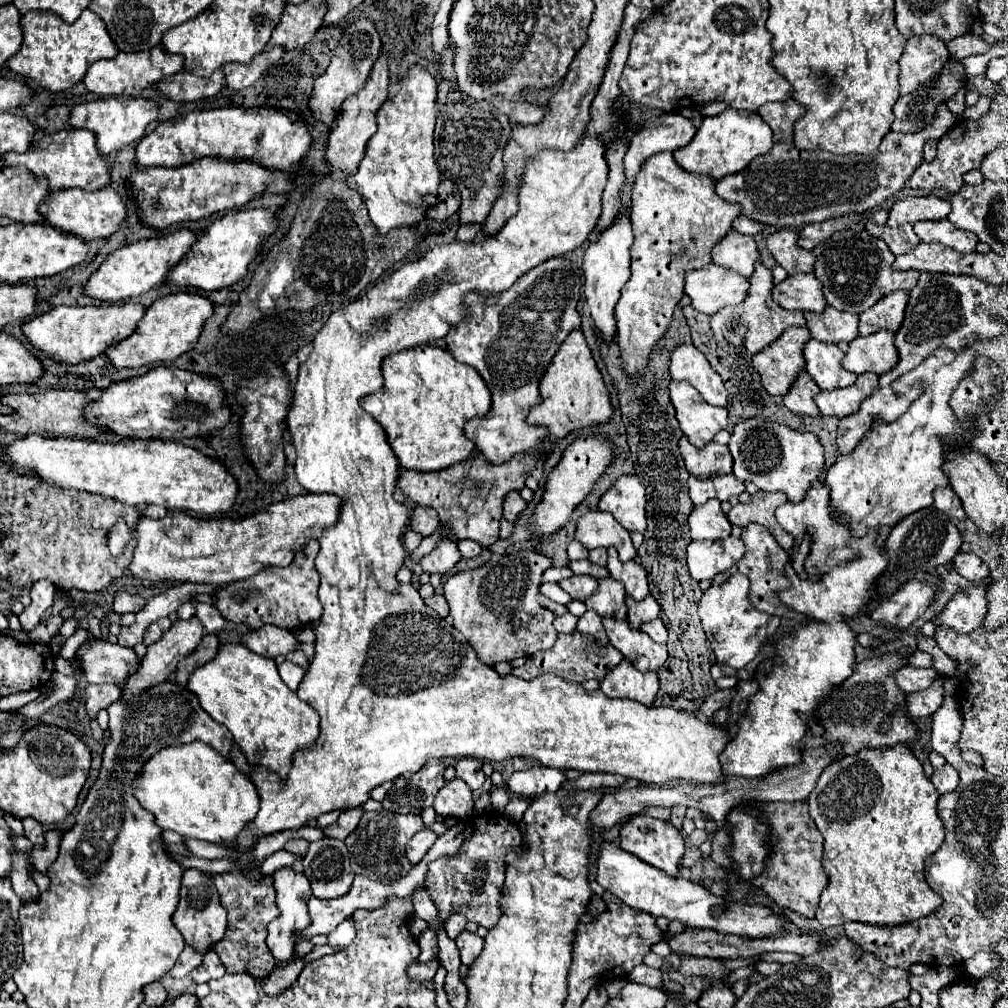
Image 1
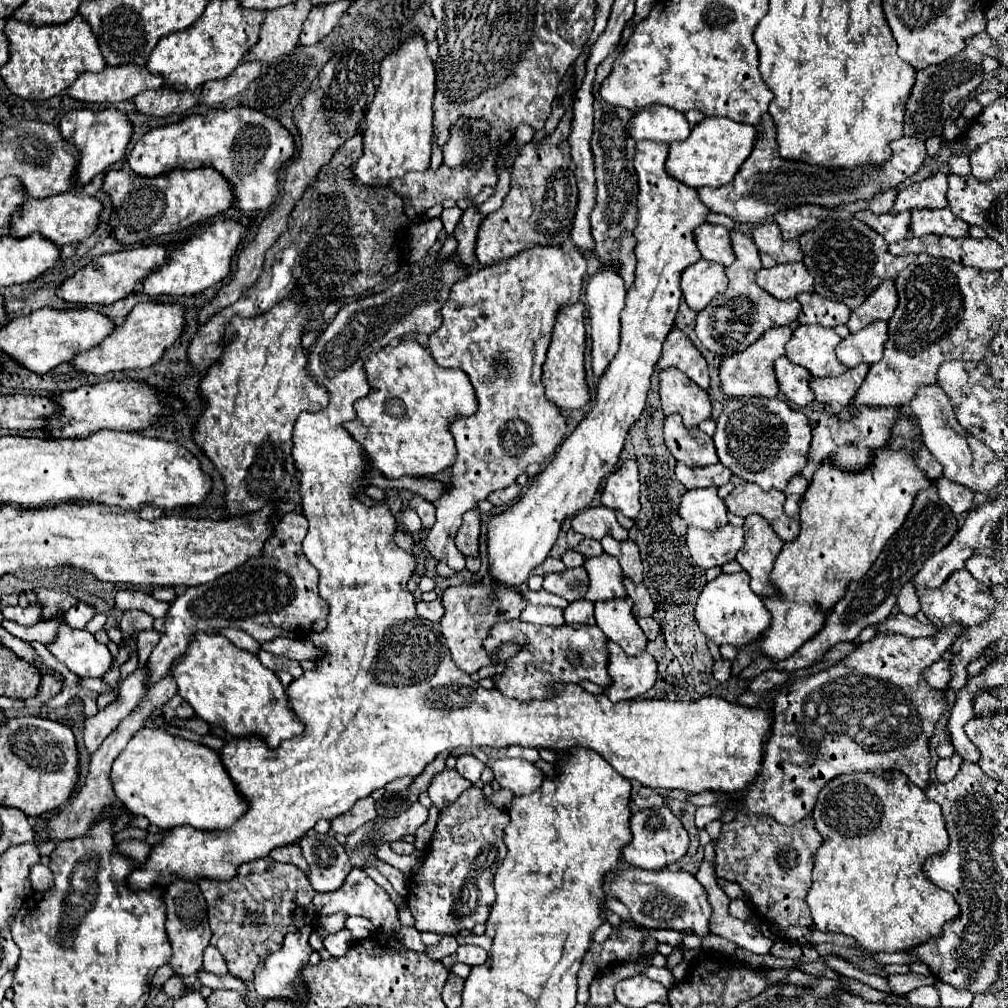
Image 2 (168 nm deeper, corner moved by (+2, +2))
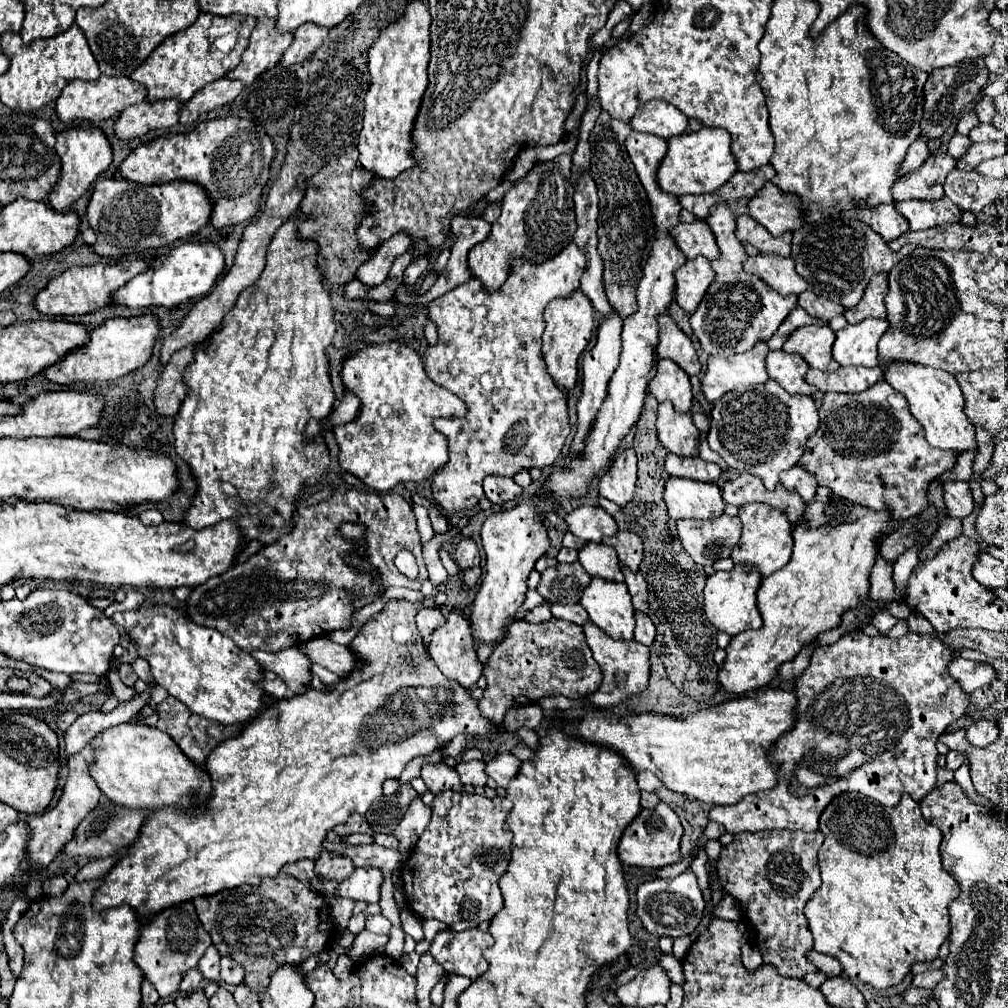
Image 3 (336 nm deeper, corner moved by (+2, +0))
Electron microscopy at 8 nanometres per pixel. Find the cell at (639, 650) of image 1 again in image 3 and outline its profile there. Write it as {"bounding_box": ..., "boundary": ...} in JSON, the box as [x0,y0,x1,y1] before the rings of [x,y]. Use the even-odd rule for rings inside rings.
{"bounding_box":[581,577,635,641],"boundary":[[[593,577],[581,597],[581,605],[587,609],[589,619],[611,639],[633,641],[635,611],[625,583],[609,585],[609,581]]]}

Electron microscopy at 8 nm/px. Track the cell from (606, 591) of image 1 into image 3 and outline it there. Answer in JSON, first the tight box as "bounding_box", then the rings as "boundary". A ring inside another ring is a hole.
{"bounding_box":[579,543,625,583],"boundary":[[[587,543],[587,547],[579,551],[579,563],[591,577],[601,577],[615,583],[625,581],[617,559],[617,551],[603,543]]]}

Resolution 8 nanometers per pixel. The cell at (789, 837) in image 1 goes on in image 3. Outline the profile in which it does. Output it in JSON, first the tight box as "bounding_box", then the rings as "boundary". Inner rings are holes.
{"bounding_box":[717,831,823,979],"boundary":[[[757,831],[737,833],[729,845],[721,849],[717,861],[719,881],[725,893],[741,903],[741,911],[757,931],[757,945],[763,961],[775,965],[781,975],[801,979],[805,973],[815,971],[807,961],[807,951],[813,947],[807,917],[803,915],[805,903],[821,885],[817,851],[823,845],[823,833],[813,831]]]}

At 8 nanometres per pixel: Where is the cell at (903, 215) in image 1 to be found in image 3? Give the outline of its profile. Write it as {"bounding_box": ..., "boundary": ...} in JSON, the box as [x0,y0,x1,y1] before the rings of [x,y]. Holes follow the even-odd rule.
{"bounding_box":[893,155,955,201],"boundary":[[[949,155],[929,157],[917,171],[907,175],[905,179],[893,185],[893,201],[921,199],[921,201],[937,201],[945,197],[943,183],[949,171],[955,169],[955,159]]]}

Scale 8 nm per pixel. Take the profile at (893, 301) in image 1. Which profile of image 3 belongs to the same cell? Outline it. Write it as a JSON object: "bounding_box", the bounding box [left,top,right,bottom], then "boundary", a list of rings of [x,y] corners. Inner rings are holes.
{"bounding_box":[845,273,889,323],"boundary":[[[881,273],[873,277],[873,283],[869,283],[869,289],[865,289],[863,299],[857,303],[857,307],[845,311],[847,323],[861,323],[867,317],[875,319],[885,319],[887,309],[885,309],[885,297],[889,293],[889,283],[887,283],[887,273]]]}

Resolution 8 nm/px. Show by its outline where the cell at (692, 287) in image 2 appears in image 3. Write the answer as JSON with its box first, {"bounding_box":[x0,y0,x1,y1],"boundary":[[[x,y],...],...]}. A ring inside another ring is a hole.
{"bounding_box":[675,257,715,313],"boundary":[[[705,257],[689,259],[683,267],[675,271],[675,279],[677,279],[677,287],[675,287],[677,305],[687,313],[695,313],[711,281],[715,281],[711,261]]]}

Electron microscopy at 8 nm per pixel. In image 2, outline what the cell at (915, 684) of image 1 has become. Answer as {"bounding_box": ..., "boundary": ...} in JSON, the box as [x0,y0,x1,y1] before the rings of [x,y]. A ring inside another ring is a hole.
{"bounding_box":[925,661,951,689],"boundary":[[[949,661],[933,663],[933,667],[925,669],[925,681],[935,689],[949,689],[949,681],[951,681],[949,667],[951,667]]]}

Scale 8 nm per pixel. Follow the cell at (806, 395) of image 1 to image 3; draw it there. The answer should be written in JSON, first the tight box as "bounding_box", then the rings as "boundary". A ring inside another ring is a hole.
{"bounding_box":[767,351,817,395],"boundary":[[[771,351],[767,355],[767,373],[773,381],[781,383],[793,395],[813,395],[817,389],[805,381],[805,373],[809,365],[803,361],[801,355],[785,353],[785,351]]]}

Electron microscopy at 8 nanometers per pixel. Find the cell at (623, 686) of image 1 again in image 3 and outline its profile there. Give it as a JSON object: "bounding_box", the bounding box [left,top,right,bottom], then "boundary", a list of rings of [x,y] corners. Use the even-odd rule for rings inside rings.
{"bounding_box":[537,623,651,715],"boundary":[[[587,623],[583,629],[585,629],[585,635],[587,635],[587,641],[589,641],[589,647],[593,651],[595,661],[599,663],[599,667],[603,667],[603,683],[593,695],[587,695],[583,699],[571,700],[563,696],[551,696],[540,699],[537,704],[541,705],[548,715],[562,714],[568,709],[575,708],[615,707],[621,701],[625,701],[629,695],[641,693],[649,685],[651,661],[649,661],[649,649],[645,645],[641,645],[637,641],[613,641],[611,637],[605,637],[605,633],[601,633],[601,629],[597,629],[593,623]]]}

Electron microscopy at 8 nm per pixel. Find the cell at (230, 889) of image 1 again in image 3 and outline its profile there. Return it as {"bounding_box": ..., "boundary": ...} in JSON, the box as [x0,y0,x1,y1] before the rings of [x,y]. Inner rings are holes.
{"bounding_box":[193,873,333,993],"boundary":[[[279,873],[273,879],[263,877],[259,885],[243,885],[237,889],[219,891],[211,897],[197,897],[193,903],[197,909],[199,921],[203,923],[205,931],[211,935],[217,951],[221,955],[233,957],[237,963],[241,963],[245,967],[243,985],[247,985],[253,993],[261,993],[261,989],[265,989],[265,983],[269,983],[269,973],[273,969],[277,969],[277,965],[301,963],[311,953],[319,955],[325,949],[327,937],[333,929],[331,921],[329,921],[325,899],[319,893],[301,885],[301,881],[297,881],[289,873]]]}

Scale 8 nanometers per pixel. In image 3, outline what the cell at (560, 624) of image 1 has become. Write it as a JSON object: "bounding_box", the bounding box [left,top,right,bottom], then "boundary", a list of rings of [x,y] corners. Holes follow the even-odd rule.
{"bounding_box":[525,603,553,623],"boundary":[[[545,603],[545,605],[539,605],[537,609],[533,609],[533,611],[529,611],[527,615],[525,615],[525,621],[527,623],[543,623],[543,621],[549,621],[553,615],[551,615],[551,611],[549,611],[549,603]]]}

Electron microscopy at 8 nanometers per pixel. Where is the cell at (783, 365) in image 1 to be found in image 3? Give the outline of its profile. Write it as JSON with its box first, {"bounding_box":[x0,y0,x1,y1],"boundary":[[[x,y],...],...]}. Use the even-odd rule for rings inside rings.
{"bounding_box":[701,341,769,401],"boundary":[[[759,341],[751,351],[733,355],[729,359],[709,357],[701,391],[707,401],[717,401],[737,385],[765,385],[769,381],[765,357],[769,353],[767,341]]]}

